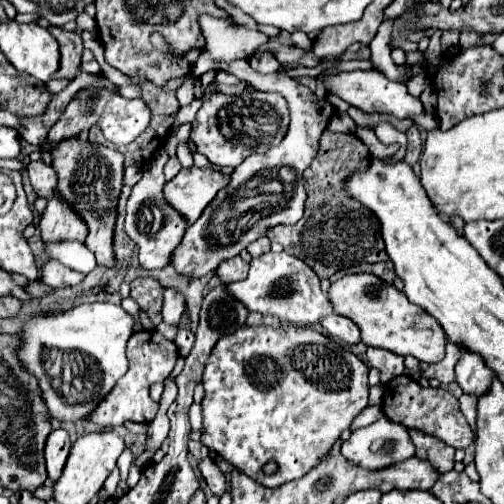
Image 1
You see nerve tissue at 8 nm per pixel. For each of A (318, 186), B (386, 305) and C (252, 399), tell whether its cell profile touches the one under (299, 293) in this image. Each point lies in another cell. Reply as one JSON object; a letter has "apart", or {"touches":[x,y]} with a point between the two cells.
{"A":{"touches":[303,261]},"B":{"touches":[329,301]},"C":{"touches":[296,324]}}

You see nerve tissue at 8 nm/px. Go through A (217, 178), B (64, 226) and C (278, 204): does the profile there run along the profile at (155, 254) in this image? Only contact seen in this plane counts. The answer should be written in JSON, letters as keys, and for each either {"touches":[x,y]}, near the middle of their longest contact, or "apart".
{"A":{"touches":[170,205]},"B":"apart","C":{"touches":[177,243]}}

